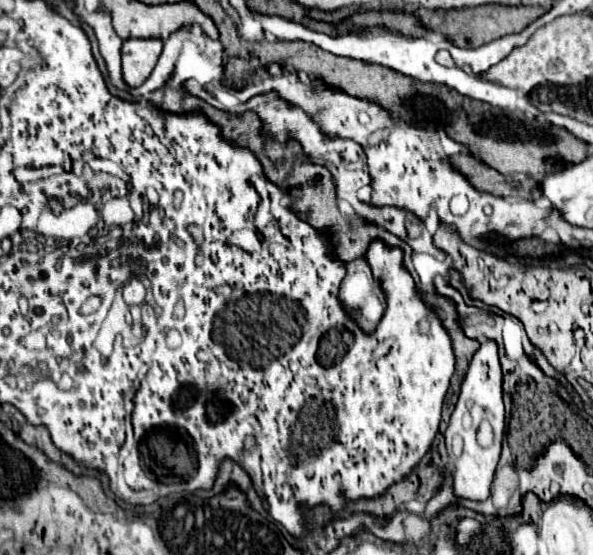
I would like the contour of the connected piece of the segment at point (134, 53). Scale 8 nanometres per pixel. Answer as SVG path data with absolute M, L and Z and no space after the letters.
M127 39L121 47L121 73L129 87L139 87L153 71L163 43L159 39Z

